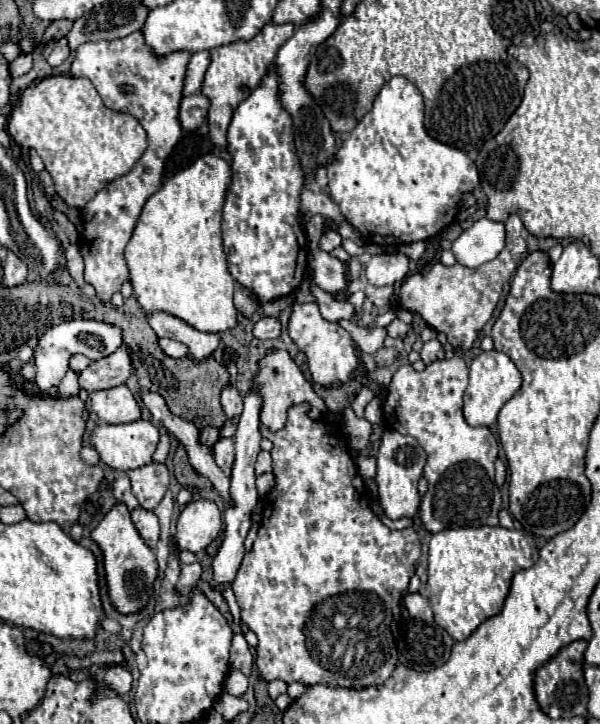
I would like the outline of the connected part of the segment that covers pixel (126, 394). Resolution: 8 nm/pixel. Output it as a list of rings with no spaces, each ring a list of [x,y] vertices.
[[[125,384],[91,392],[89,408],[105,424],[125,424],[141,418],[141,408]]]

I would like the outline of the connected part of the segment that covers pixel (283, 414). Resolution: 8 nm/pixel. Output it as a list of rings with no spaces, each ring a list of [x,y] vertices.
[[[271,350],[271,352],[267,352],[267,356],[261,362],[261,370],[257,374],[257,382],[261,384],[261,396],[263,396],[261,424],[267,430],[271,430],[271,432],[277,432],[277,430],[281,430],[285,426],[285,422],[287,422],[287,410],[291,406],[309,404],[309,418],[313,418],[313,420],[321,420],[325,416],[325,412],[327,412],[325,402],[313,392],[311,384],[303,378],[303,374],[297,368],[297,364],[283,350]]]

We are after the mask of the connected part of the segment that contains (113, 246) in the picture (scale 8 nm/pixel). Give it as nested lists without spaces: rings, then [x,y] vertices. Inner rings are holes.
[[[133,32],[111,42],[85,42],[75,50],[71,76],[89,78],[109,108],[131,114],[141,122],[149,140],[145,154],[139,158],[133,170],[107,184],[83,210],[85,230],[79,238],[79,246],[85,258],[85,280],[97,290],[97,298],[101,302],[109,302],[113,292],[121,290],[121,284],[129,278],[123,250],[133,234],[147,198],[159,190],[163,164],[181,138],[179,104],[183,98],[189,58],[191,52],[171,52],[169,56],[157,56],[145,44],[143,32]],[[123,86],[131,86],[131,92],[123,92]]]

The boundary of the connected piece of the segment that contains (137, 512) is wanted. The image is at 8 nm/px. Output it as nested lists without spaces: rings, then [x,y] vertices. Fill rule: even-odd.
[[[135,508],[131,512],[131,518],[133,518],[133,524],[135,524],[137,532],[145,540],[145,544],[149,548],[155,548],[157,540],[159,540],[159,520],[157,520],[157,516],[153,512],[149,512],[149,510]]]

